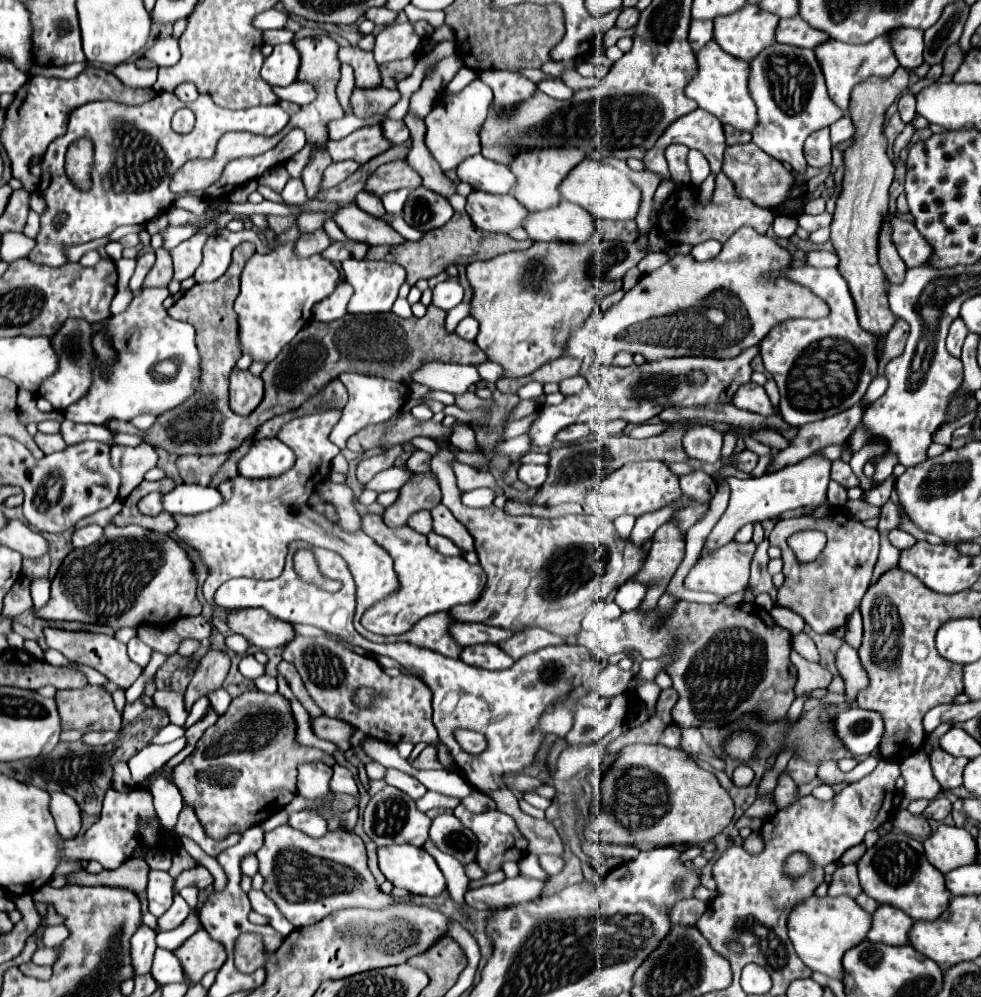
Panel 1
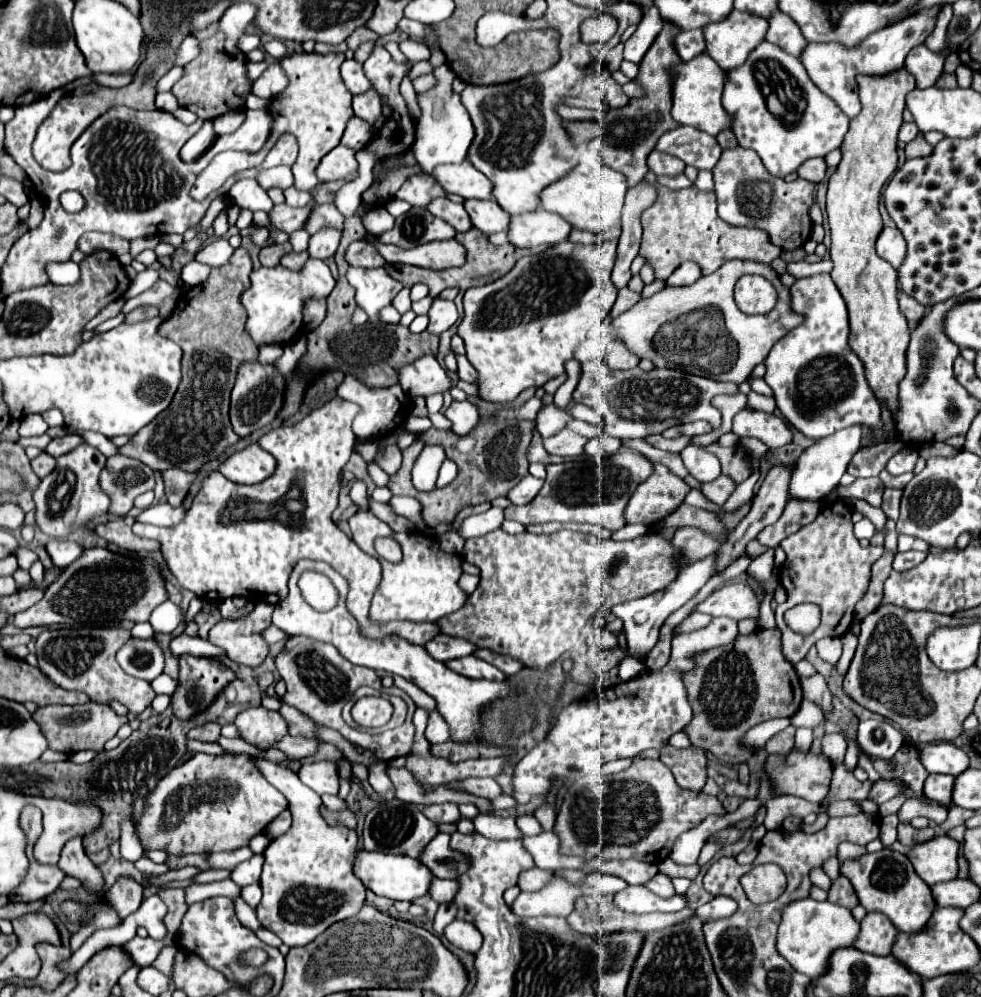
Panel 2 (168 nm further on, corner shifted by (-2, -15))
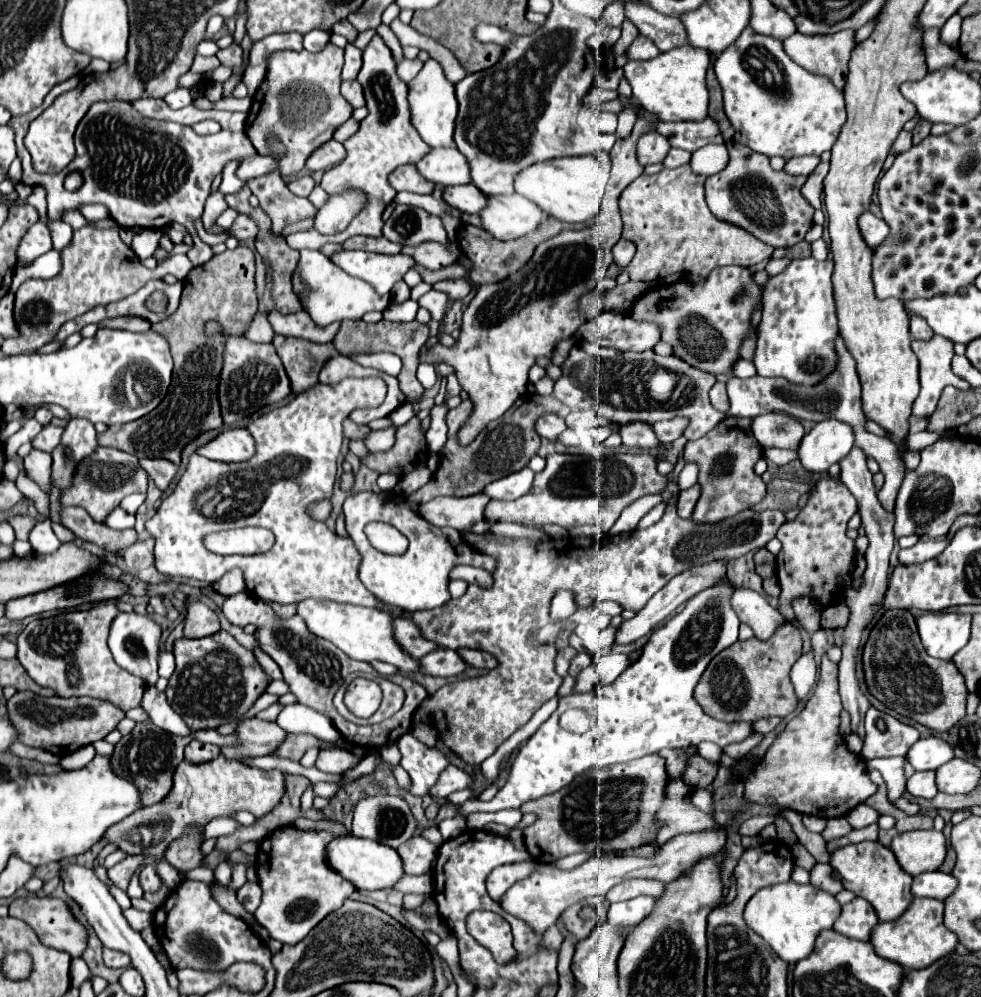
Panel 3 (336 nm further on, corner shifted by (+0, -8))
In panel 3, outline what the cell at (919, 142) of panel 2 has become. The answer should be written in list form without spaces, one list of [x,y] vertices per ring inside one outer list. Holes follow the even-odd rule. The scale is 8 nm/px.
[[[920,118],[920,120],[916,122],[916,126],[912,128],[912,144],[914,144],[914,146],[920,144],[920,142],[930,134],[930,128],[932,128],[932,124],[928,124],[928,120]]]

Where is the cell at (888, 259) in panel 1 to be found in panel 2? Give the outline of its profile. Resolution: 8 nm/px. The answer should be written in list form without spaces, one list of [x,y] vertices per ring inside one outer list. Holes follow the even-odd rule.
[[[900,293],[898,301],[900,301],[900,311],[902,311],[902,313],[906,315],[906,319],[910,321],[908,325],[914,327],[914,325],[918,323],[918,319],[922,319],[922,315],[926,313],[926,307],[922,307],[916,299],[910,299],[906,293]]]

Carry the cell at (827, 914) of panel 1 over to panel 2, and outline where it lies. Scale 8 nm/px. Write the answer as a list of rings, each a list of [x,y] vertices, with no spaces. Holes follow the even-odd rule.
[[[800,899],[790,903],[782,913],[782,923],[778,927],[778,951],[780,955],[800,973],[808,975],[812,981],[818,975],[824,975],[830,967],[830,955],[834,949],[852,947],[854,939],[858,937],[860,923],[852,917],[850,909],[838,907],[830,901],[814,901],[814,899]]]

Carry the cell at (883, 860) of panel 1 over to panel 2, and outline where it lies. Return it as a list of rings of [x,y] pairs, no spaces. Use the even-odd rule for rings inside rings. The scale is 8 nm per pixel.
[[[882,849],[878,853],[866,853],[856,861],[846,861],[840,867],[840,873],[852,881],[860,905],[866,911],[884,913],[902,933],[918,933],[924,929],[936,909],[930,887],[918,877],[910,859],[898,851]]]

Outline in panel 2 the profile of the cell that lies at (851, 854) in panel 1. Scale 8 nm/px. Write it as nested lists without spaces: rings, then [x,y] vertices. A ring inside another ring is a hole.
[[[842,843],[838,847],[838,861],[840,861],[840,865],[846,859],[858,859],[862,855],[866,855],[866,847],[860,847],[860,845],[854,845],[854,843]]]

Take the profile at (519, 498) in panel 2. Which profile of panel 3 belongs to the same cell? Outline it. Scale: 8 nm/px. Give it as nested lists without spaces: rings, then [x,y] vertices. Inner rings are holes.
[[[522,468],[520,472],[514,472],[512,476],[504,476],[484,488],[484,494],[492,500],[516,500],[524,496],[532,488],[534,472],[530,468]]]

